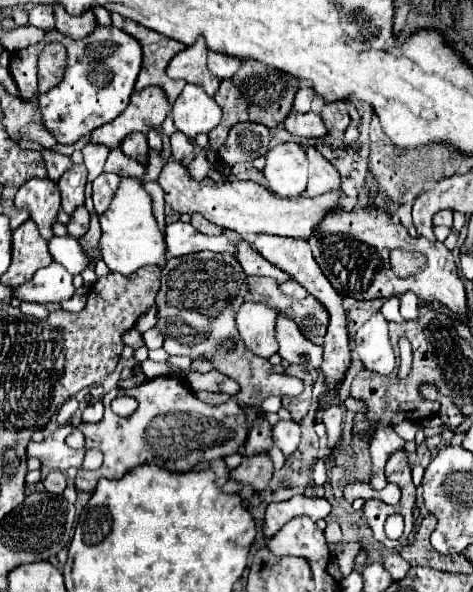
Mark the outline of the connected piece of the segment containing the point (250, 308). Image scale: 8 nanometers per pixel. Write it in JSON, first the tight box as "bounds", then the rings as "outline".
{"bounds":[237,301,279,359],"outline":[[[245,301],[237,311],[237,329],[243,343],[247,349],[265,359],[269,359],[279,349],[275,339],[275,319],[275,311],[265,303]]]}

